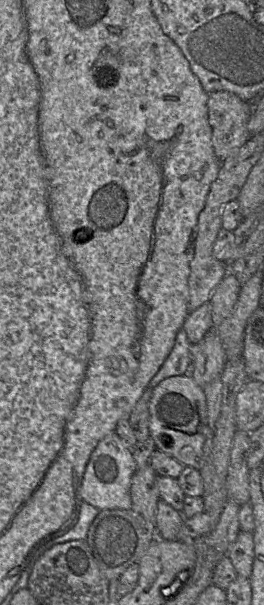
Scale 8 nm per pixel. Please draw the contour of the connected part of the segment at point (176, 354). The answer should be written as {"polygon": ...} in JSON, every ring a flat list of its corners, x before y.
{"polygon":[[180,330,176,336,174,346,164,363,150,380,148,388,153,390,163,380,189,374,191,367,191,346,184,330]]}

